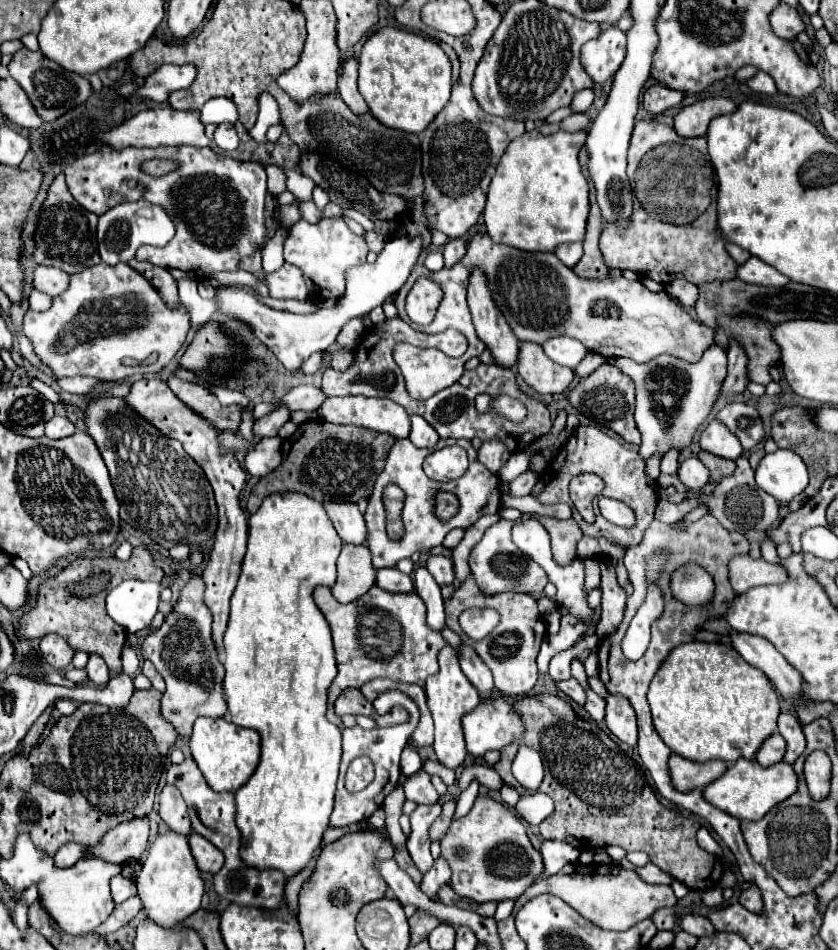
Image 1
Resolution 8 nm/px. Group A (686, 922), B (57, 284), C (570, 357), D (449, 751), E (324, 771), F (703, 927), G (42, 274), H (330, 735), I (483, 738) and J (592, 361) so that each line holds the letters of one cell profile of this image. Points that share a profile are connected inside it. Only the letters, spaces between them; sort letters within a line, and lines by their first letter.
A F
B G
C
D
E H
I
J

